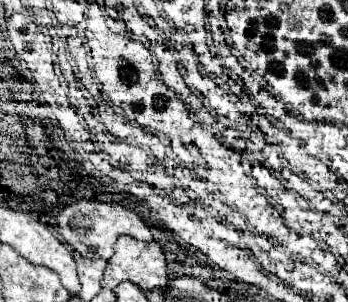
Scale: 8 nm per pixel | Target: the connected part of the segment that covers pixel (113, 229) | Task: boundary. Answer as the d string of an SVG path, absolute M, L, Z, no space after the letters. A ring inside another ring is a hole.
M97 201L71 203L57 213L55 225L59 227L61 239L67 245L71 245L73 251L77 251L81 257L89 259L109 259L109 255L113 255L113 243L117 241L119 235L131 235L143 241L153 239L153 233L149 233L149 227L143 223L141 215L113 203L97 203Z

